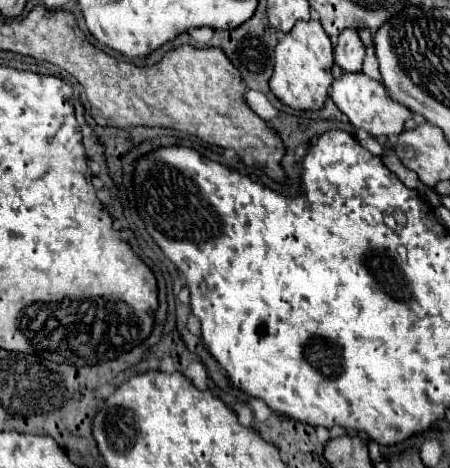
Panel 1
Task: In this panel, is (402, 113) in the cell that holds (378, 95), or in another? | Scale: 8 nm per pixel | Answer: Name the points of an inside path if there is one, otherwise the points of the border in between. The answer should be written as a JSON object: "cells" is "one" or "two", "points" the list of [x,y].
{"cells":"one","points":[[387,109]]}

